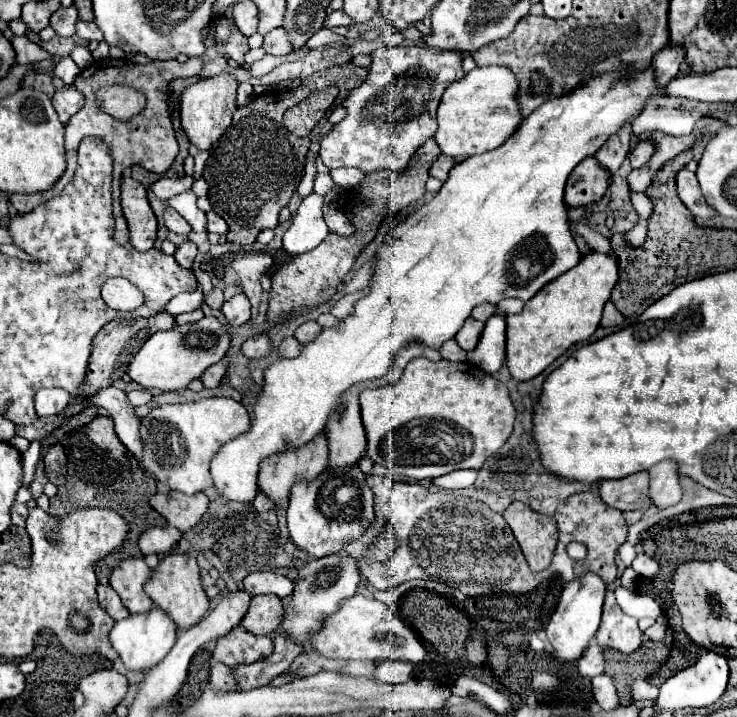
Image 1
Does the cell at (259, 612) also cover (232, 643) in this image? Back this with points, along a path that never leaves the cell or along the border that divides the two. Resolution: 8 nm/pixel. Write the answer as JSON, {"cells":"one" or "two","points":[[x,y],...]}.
{"cells":"two","points":[[240,624],[242,625],[242,627],[244,627],[244,629],[246,629],[246,631],[249,631],[254,635],[274,636]]}

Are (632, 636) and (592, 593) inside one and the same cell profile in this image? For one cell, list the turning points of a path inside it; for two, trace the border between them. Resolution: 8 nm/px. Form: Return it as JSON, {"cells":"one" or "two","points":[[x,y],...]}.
{"cells":"two","points":[[594,643],[596,633],[598,632],[601,623],[601,616],[603,615],[603,604],[605,601],[607,590]]}

